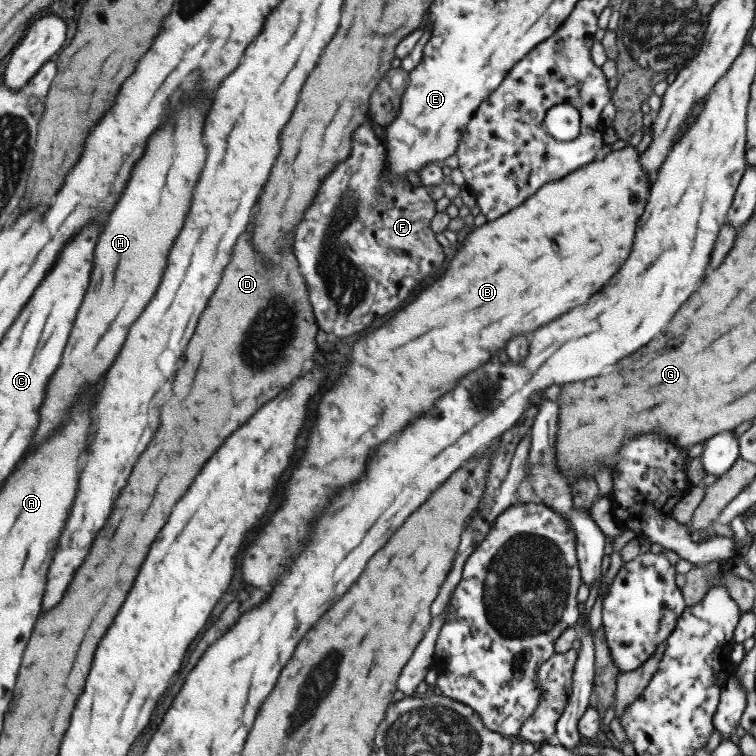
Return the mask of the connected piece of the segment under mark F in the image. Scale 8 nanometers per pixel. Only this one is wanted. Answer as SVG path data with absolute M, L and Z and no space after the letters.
M367 123L355 127L355 130L351 133L350 141L351 148L349 149L347 158L343 162L339 162L339 165L335 166L321 180L311 206L307 206L307 210L303 212L303 218L299 220L299 224L295 228L293 250L291 250L295 258L297 258L299 272L303 274L303 280L305 280L307 290L309 290L309 302L312 306L315 324L318 326L318 330L327 333L329 338L343 338L343 336L351 336L355 332L367 330L377 318L383 318L385 314L389 314L389 311L393 312L397 306L401 306L411 296L411 292L417 290L417 286L431 272L435 272L443 264L443 258L445 258L441 252L441 246L434 237L434 232L430 229L430 220L436 211L434 209L434 200L428 195L426 187L424 185L413 186L409 181L404 181L403 179L390 181L392 174L388 171L388 165L385 164L386 150Z

